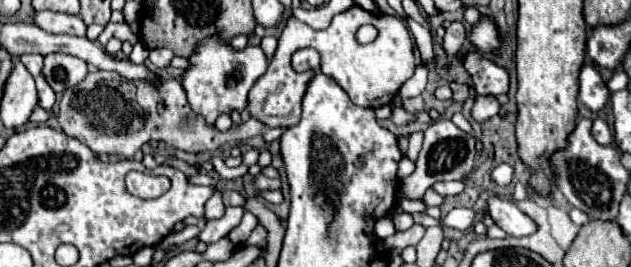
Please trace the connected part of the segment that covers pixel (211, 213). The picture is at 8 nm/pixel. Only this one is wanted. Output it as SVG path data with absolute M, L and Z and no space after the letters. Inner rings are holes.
M214 193L208 203L206 203L206 219L218 219L224 213L224 203L222 203L222 193Z

